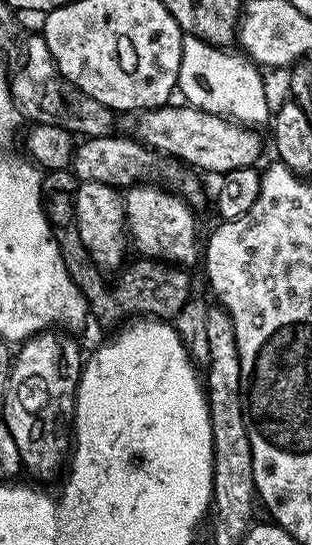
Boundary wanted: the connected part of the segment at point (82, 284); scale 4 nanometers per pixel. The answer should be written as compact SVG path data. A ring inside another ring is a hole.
M71 170L50 171L40 180L40 199L44 203L44 213L52 227L66 273L78 285L78 289L88 301L88 310L100 323L112 323L115 319L127 320L129 317L174 317L186 305L188 298L194 294L192 279L185 268L159 259L137 258L133 267L125 266L113 279L107 279L105 272L96 266L92 255L80 242L76 228L76 188L78 180ZM124 271L124 272L123 272ZM140 311L140 312L139 312ZM127 315L132 315L128 316Z

